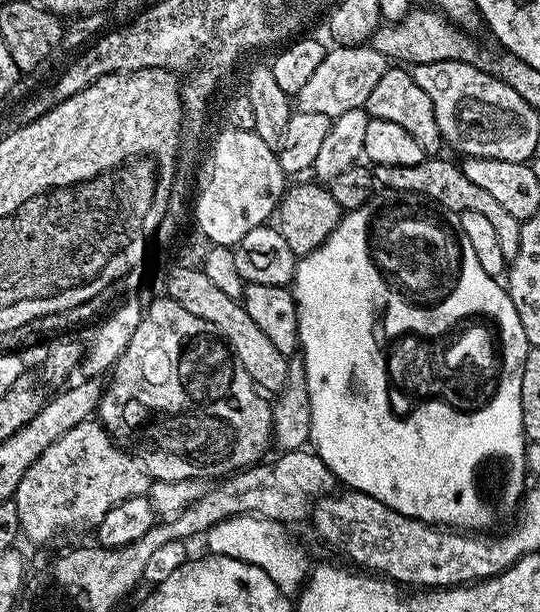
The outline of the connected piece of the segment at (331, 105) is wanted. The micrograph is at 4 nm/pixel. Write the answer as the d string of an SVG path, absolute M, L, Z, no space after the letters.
M335 46L333 49L327 50L324 61L320 61L320 66L316 68L316 73L312 73L312 77L308 77L304 89L298 91L297 110L337 117L348 113L349 110L365 108L368 93L372 93L372 89L376 89L376 81L380 81L380 77L384 77L387 70L388 60L380 53L376 53L376 49L372 46Z

